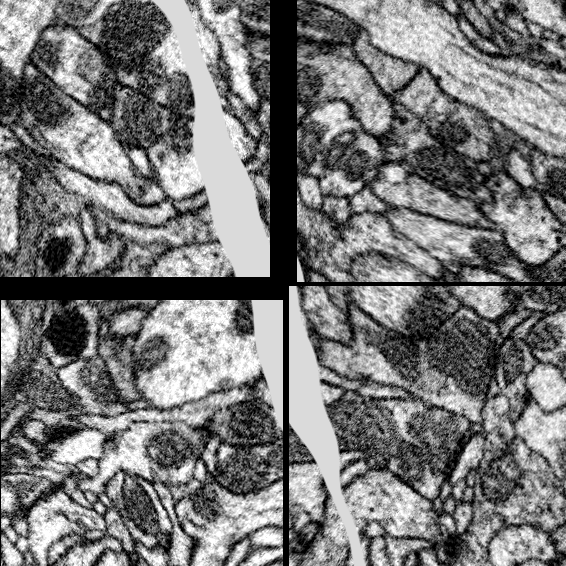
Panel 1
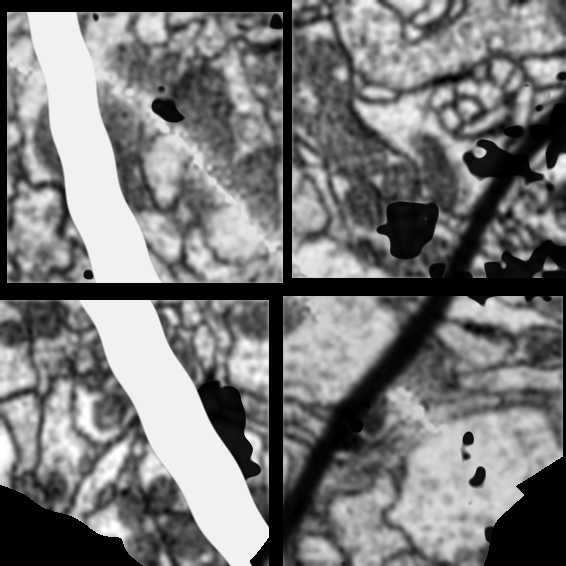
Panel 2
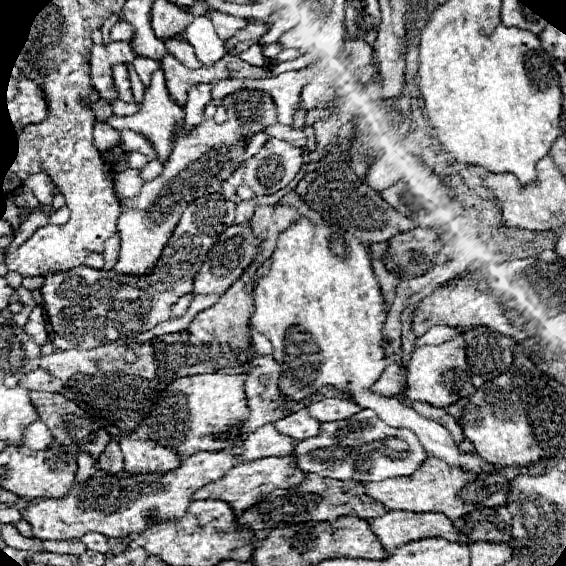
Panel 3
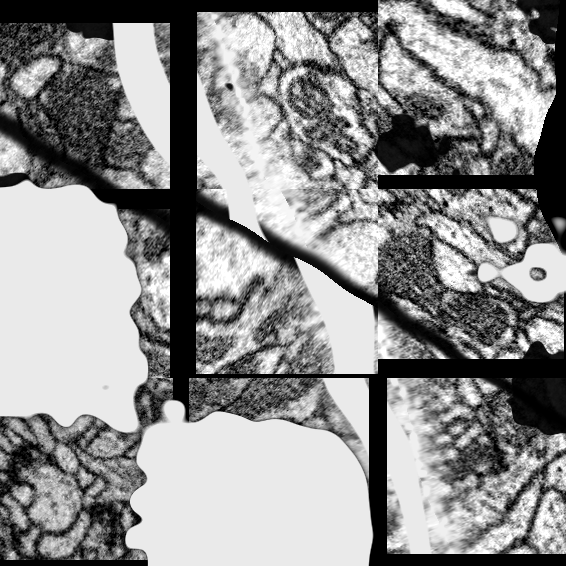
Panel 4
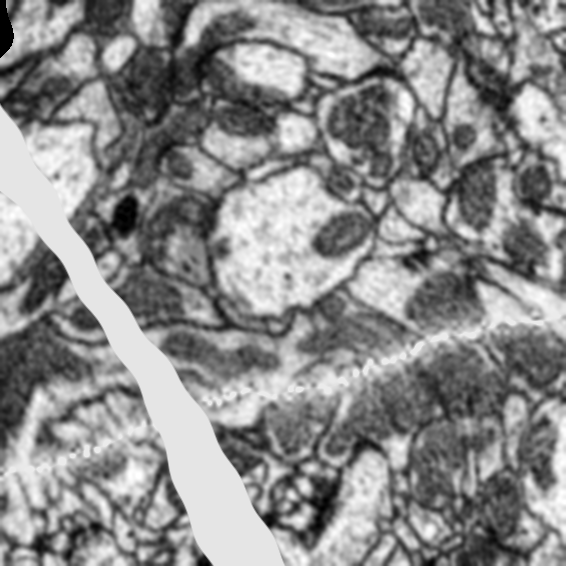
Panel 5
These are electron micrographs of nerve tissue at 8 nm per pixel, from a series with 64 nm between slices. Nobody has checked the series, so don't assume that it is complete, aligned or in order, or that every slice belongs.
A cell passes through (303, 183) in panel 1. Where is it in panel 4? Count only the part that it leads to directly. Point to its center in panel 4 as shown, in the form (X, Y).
(316, 161)

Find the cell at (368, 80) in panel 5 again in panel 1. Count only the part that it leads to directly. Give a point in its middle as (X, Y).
(327, 144)

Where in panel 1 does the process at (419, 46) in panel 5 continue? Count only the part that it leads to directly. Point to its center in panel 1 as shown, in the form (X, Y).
(394, 75)

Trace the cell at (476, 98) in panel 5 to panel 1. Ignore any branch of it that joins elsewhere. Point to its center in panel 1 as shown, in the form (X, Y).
(464, 129)

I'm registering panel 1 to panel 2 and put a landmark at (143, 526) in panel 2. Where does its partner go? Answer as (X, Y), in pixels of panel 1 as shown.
(170, 95)

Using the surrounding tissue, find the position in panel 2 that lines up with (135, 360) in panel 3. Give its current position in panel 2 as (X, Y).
(247, 137)

